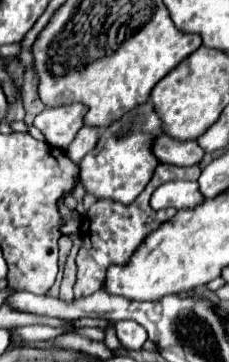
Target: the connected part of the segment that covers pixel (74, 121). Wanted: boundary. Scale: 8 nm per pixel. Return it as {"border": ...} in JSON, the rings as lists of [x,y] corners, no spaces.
{"border":[[[81,103],[67,107],[47,107],[35,117],[35,127],[47,137],[47,141],[57,149],[67,149],[75,139],[77,131],[83,127],[83,117],[87,109]]]}

